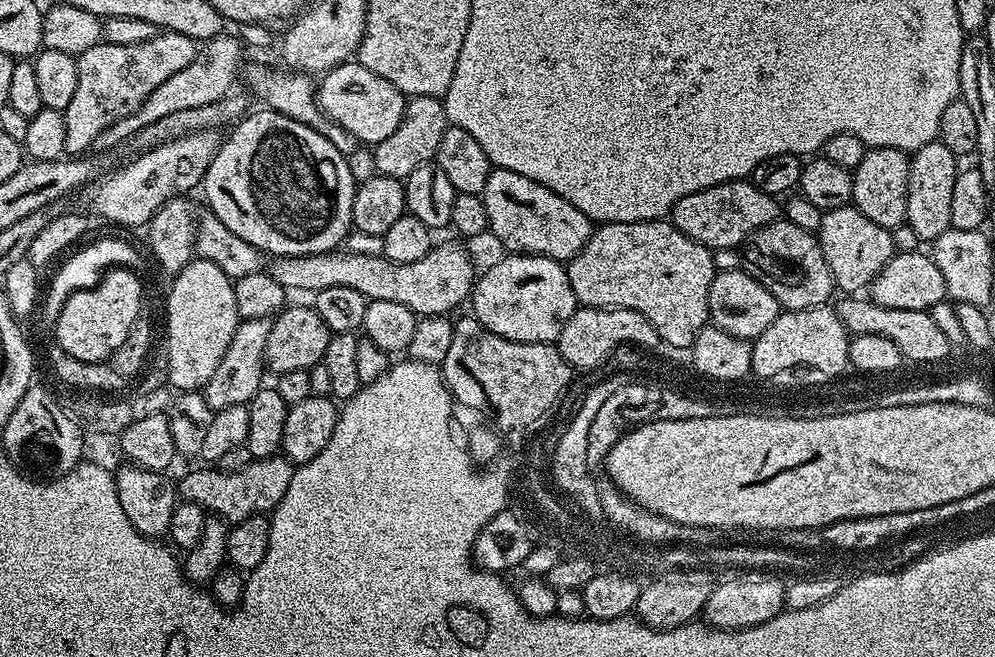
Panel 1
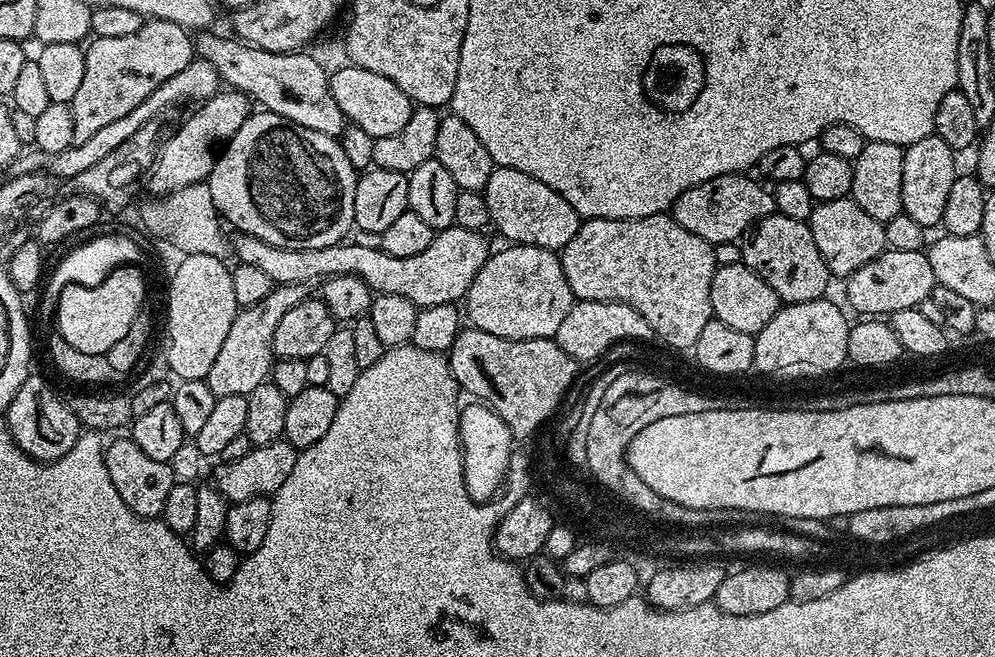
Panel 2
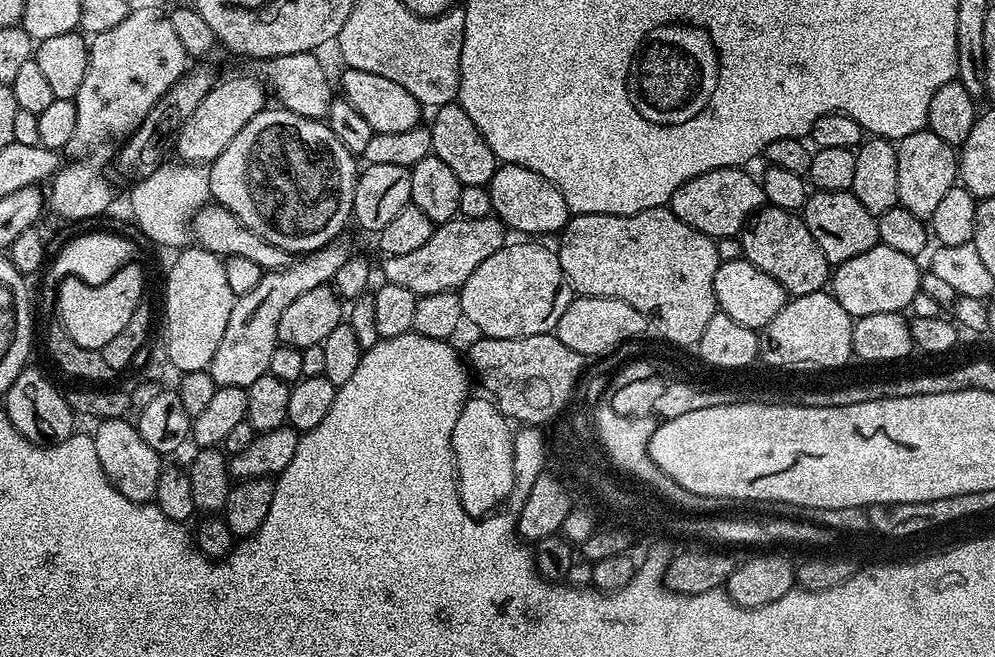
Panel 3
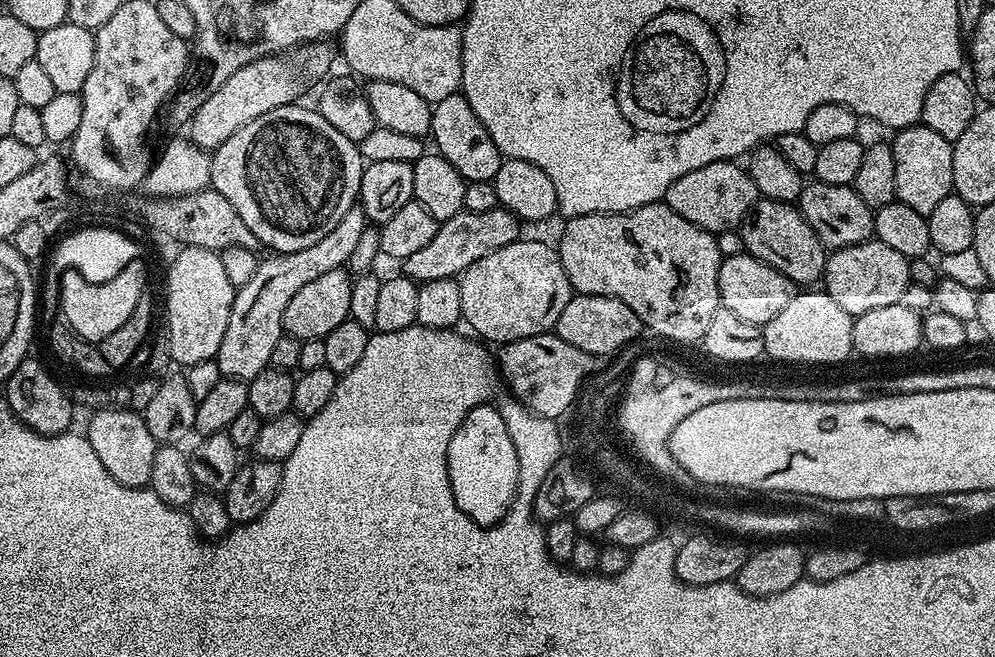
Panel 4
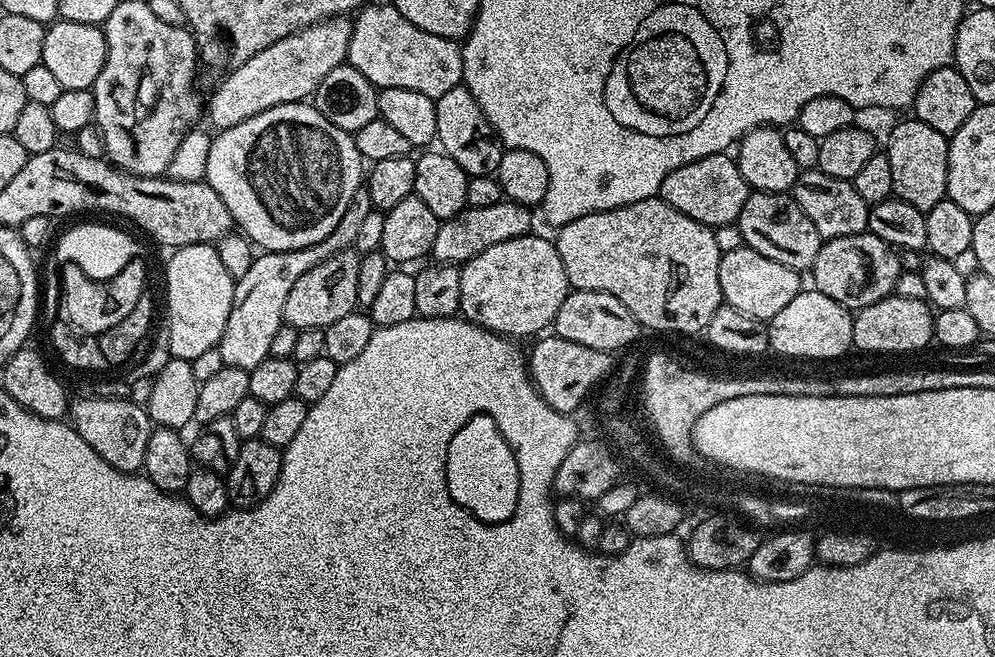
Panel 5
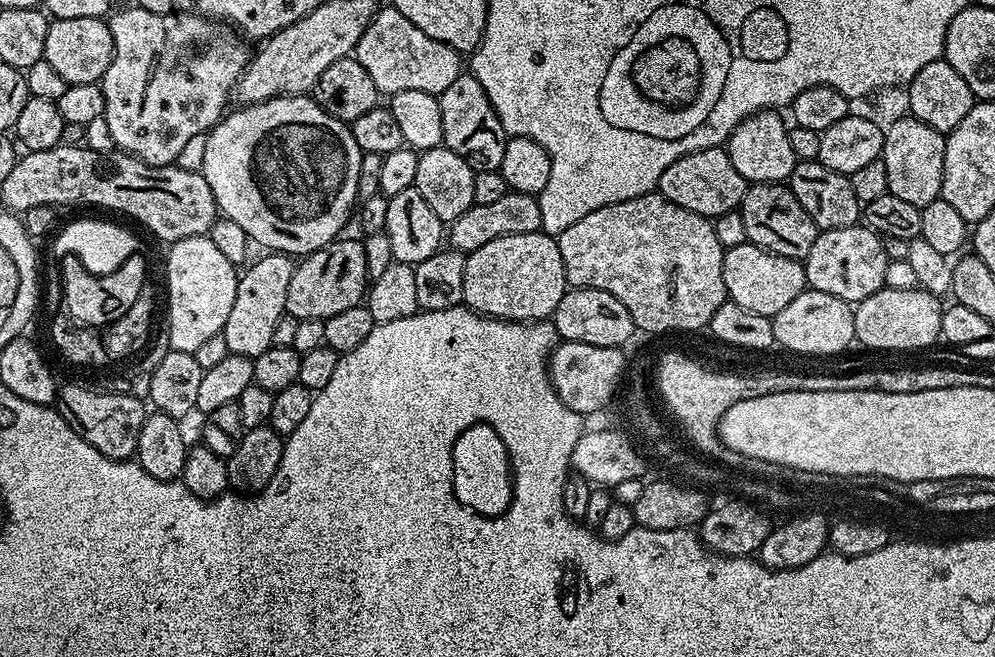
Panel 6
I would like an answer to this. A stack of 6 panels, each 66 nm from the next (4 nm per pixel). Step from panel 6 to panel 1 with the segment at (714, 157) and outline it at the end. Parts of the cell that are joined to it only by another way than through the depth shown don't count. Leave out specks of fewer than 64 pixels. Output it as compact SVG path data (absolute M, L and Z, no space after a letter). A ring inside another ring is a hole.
M751 179L731 180L718 186L710 186L706 190L698 190L694 194L686 194L686 198L678 198L670 213L672 225L686 238L711 248L739 249L750 234L754 234L762 226L781 219L782 204L770 194L762 194Z

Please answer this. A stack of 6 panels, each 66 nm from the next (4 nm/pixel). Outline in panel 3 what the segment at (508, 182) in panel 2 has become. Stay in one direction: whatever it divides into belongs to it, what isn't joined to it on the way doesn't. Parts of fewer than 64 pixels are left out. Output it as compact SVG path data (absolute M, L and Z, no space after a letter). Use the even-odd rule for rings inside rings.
M501 163L494 178L486 186L495 216L504 224L505 229L525 232L528 238L544 238L547 232L559 234L568 225L570 213L566 198L558 194L556 187L542 174L526 166Z

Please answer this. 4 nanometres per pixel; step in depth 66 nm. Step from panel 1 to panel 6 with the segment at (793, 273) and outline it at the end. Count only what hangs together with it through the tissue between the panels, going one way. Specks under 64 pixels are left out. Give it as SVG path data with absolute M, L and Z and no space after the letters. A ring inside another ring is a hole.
M787 183L749 184L738 210L746 226L748 243L765 248L767 252L799 261L803 261L810 254L810 246L814 246L818 229L810 214L802 210L802 202L794 198Z

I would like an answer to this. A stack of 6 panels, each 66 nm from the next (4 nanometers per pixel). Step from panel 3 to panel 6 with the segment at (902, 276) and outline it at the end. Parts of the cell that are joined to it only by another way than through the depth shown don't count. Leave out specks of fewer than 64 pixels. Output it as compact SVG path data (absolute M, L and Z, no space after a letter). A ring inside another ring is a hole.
M858 223L817 231L814 246L810 246L810 254L804 257L802 263L808 279L807 287L811 291L834 294L834 298L842 298L847 304L855 306L885 287L889 258L880 235Z

